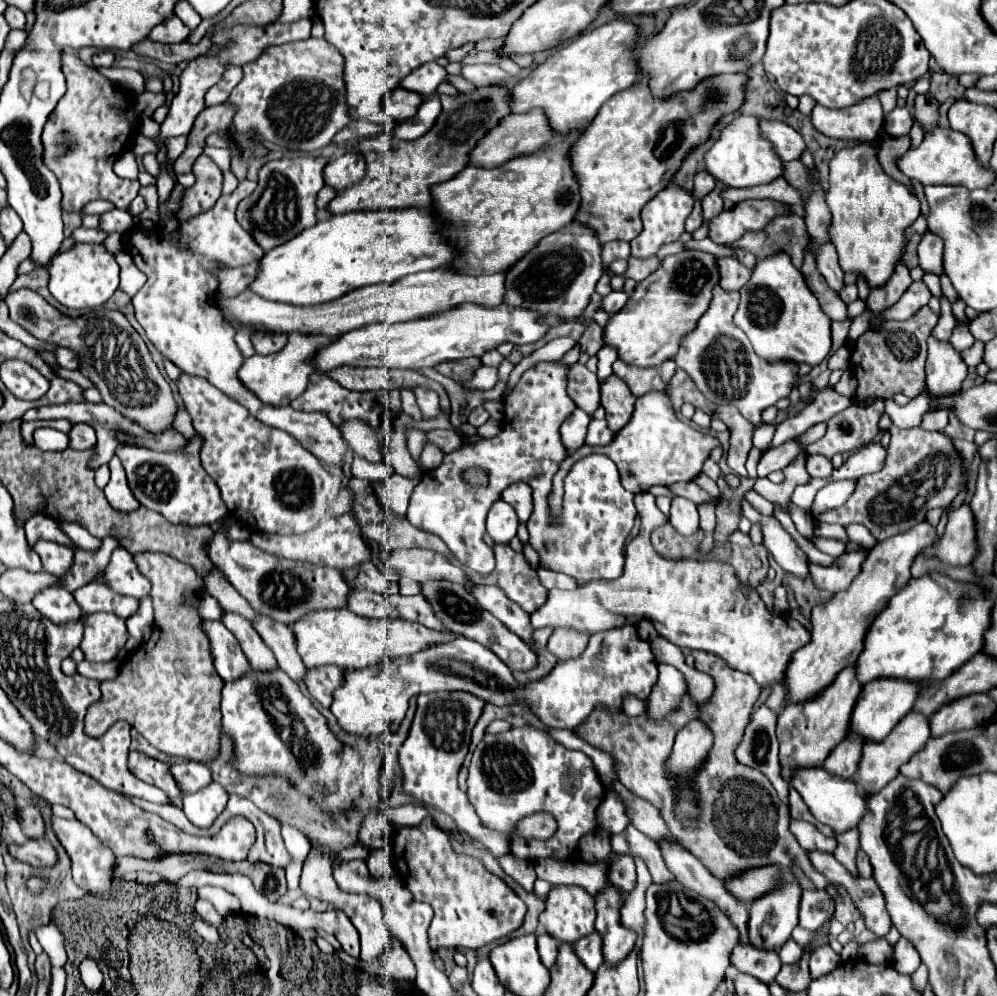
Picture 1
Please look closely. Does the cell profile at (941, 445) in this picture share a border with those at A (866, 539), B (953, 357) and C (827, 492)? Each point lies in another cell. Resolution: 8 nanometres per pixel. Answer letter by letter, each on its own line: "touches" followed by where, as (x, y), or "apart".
A: touches (866, 528)
B: apart
C: touches (839, 506)

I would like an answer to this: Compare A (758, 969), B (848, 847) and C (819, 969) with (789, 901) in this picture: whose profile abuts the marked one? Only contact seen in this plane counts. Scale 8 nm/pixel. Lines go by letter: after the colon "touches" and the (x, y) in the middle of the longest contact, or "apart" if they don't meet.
A: touches (763, 948)
B: apart
C: apart

